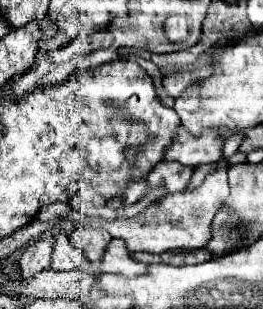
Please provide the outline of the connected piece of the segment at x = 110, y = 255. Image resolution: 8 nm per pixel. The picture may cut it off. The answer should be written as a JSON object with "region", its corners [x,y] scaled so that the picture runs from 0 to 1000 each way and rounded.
{"region":[[[430,773],[414,786],[414,806],[399,806],[399,832],[384,832],[384,858],[369,858],[376,883],[460,883],[468,877],[468,838],[490,838],[490,806],[475,799],[475,780]]]}

